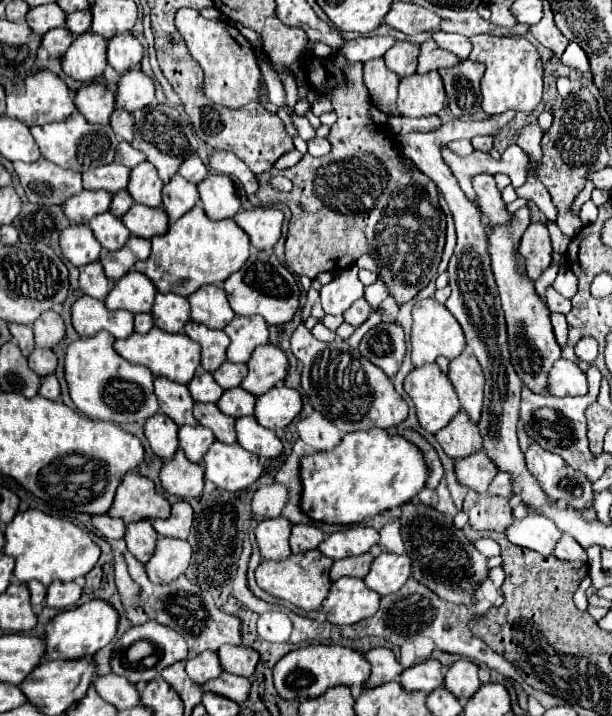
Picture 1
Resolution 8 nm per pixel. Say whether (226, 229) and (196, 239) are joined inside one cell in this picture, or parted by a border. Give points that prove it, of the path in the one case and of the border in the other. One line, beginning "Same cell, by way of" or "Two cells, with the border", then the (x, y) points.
Same cell, by way of (212, 247)

